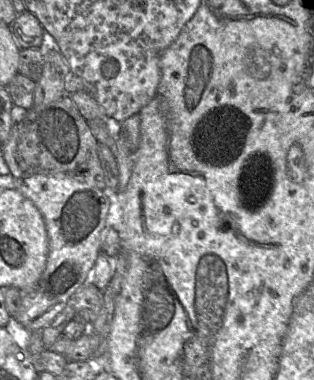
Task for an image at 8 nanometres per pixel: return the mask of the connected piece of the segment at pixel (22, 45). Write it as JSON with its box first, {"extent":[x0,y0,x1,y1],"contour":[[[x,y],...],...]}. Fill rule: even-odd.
{"extent":[9,11,45,49],"contour":[[[29,11],[16,13],[9,28],[20,49],[42,48],[45,30],[36,16]]]}

